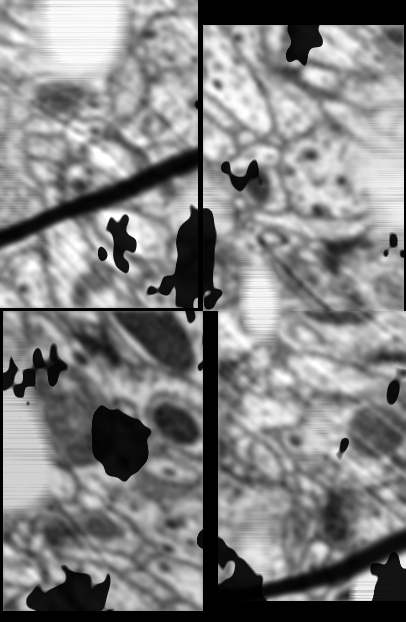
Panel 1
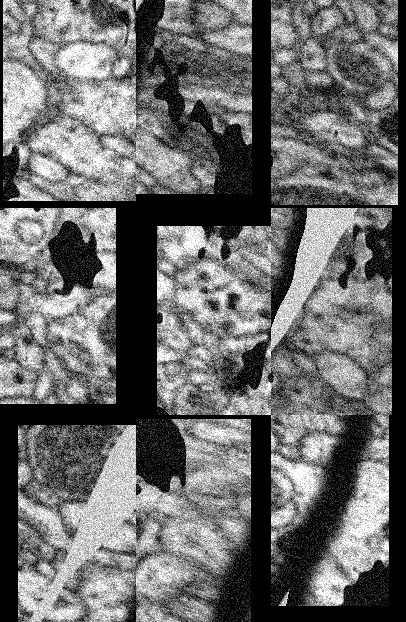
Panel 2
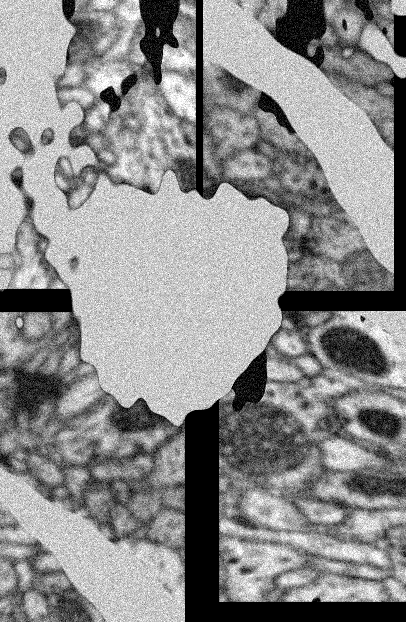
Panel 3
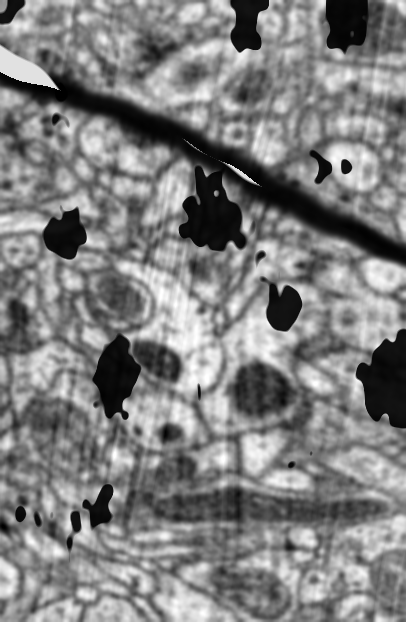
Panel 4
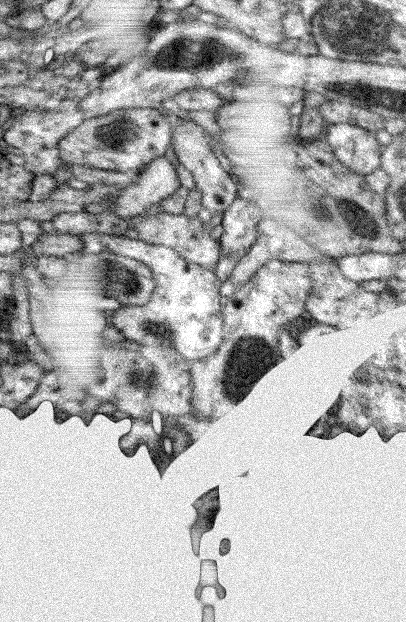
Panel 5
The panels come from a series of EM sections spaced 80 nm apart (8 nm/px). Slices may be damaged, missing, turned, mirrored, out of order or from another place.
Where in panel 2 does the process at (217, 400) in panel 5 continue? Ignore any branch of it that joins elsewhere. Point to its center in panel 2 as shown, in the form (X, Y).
(364, 550)

